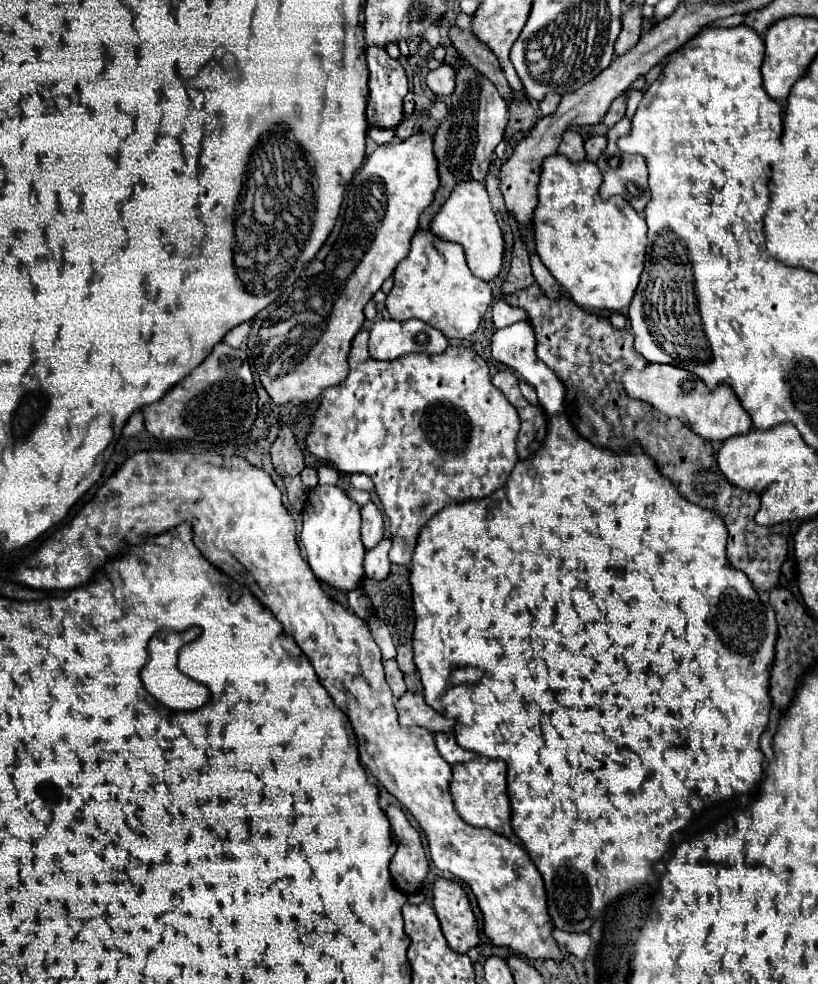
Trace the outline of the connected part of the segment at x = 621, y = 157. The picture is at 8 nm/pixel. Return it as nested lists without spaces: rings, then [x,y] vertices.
[[[623,117],[617,125],[613,125],[607,133],[607,149],[605,153],[595,161],[599,171],[603,173],[603,185],[601,185],[601,197],[603,199],[609,199],[613,195],[621,195],[623,199],[627,199],[627,203],[639,213],[643,215],[643,209],[649,201],[649,187],[647,187],[647,165],[645,165],[645,159],[639,157],[639,155],[627,155],[623,151],[619,151],[619,147],[615,145],[615,141],[623,135],[629,135],[631,133],[631,121],[627,117]]]

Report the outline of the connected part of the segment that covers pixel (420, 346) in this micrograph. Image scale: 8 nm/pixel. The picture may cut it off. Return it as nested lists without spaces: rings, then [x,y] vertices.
[[[381,319],[369,331],[369,355],[373,359],[397,359],[405,353],[441,353],[449,341],[423,321]]]

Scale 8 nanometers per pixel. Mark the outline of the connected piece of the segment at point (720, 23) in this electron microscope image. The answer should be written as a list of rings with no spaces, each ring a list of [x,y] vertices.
[[[735,14],[730,17],[719,19],[717,21],[709,23],[708,27],[734,27],[740,25],[744,21],[744,14]]]

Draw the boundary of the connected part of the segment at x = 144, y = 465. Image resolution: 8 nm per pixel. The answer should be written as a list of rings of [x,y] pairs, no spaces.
[[[137,451],[97,489],[95,497],[77,511],[69,525],[59,527],[55,533],[51,533],[45,543],[41,543],[41,547],[15,569],[15,581],[39,591],[41,587],[45,591],[69,591],[87,585],[95,569],[103,567],[105,561],[109,561],[111,557],[117,557],[119,551],[127,549],[127,545],[141,545],[153,535],[165,533],[187,519],[193,525],[195,547],[199,547],[203,555],[211,563],[215,563],[215,567],[221,567],[221,571],[227,573],[231,579],[243,583],[267,609],[273,611],[273,615],[281,621],[285,633],[295,637],[295,643],[309,657],[321,685],[327,689],[333,703],[349,717],[357,735],[361,763],[417,819],[419,827],[427,835],[429,853],[435,867],[453,873],[475,893],[479,909],[483,913],[483,931],[489,941],[495,947],[507,947],[509,951],[525,955],[527,959],[563,961],[565,955],[551,935],[553,927],[547,913],[543,879],[529,859],[529,853],[521,845],[511,843],[507,837],[497,835],[489,829],[473,827],[459,817],[449,793],[449,783],[453,777],[451,765],[443,763],[443,757],[439,755],[439,751],[435,751],[433,733],[419,727],[403,729],[397,723],[395,699],[387,685],[379,647],[375,645],[367,625],[359,617],[333,603],[323,593],[319,581],[299,553],[295,541],[295,521],[283,507],[281,491],[275,487],[265,471],[249,465],[243,457],[235,455],[225,457],[215,453],[193,455],[187,451]]]

